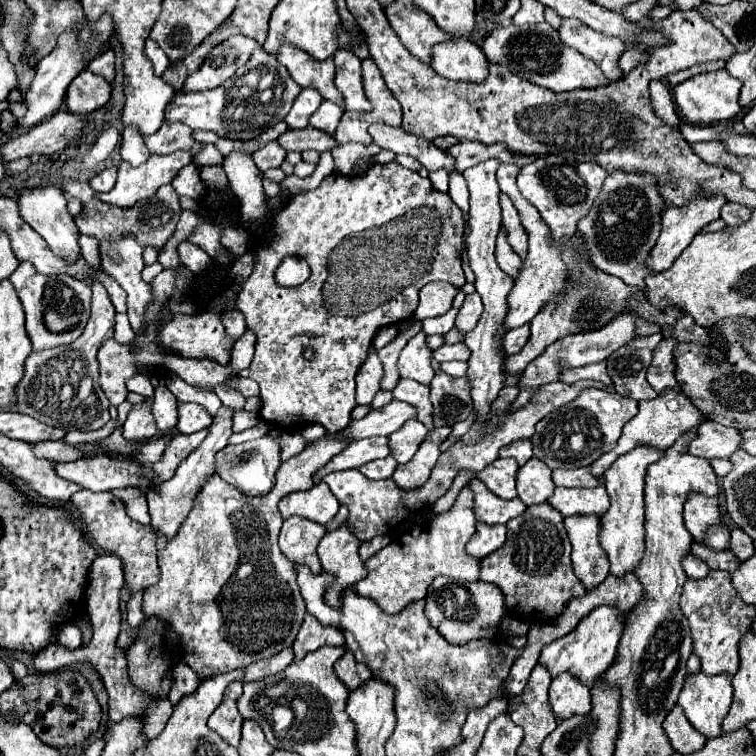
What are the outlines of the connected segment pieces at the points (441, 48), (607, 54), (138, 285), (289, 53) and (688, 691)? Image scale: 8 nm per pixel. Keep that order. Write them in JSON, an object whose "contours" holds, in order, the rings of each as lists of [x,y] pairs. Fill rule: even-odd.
{"contours":[[[[469,38],[435,44],[431,52],[431,68],[447,80],[481,82],[487,76],[487,58]]],[[[563,18],[559,34],[567,46],[579,50],[585,58],[591,58],[609,80],[623,77],[622,70],[617,68],[617,58],[627,49],[621,38],[595,32],[577,18]]],[[[133,236],[99,242],[99,266],[127,292],[127,316],[135,330],[137,326],[143,326],[143,312],[151,302],[149,284],[141,280],[141,270],[145,266],[141,254],[143,250]]],[[[285,42],[277,50],[277,60],[289,70],[291,78],[301,88],[315,88],[325,100],[331,100],[341,106],[341,92],[335,88],[335,64],[333,58],[329,60],[315,60],[307,52],[295,48],[293,44]]],[[[693,672],[685,678],[677,704],[683,708],[687,720],[707,738],[721,734],[721,722],[733,702],[733,676],[707,676]]]]}

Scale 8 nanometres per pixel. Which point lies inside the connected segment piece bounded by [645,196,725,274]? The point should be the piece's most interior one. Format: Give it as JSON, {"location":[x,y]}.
{"location":[678,225]}

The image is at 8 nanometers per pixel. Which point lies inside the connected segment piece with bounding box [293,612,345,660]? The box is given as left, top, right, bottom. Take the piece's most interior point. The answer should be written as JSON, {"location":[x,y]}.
{"location":[312,635]}

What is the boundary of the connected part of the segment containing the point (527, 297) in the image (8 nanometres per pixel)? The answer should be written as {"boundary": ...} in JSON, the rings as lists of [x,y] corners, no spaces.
{"boundary":[[[501,164],[499,170],[497,170],[499,188],[501,188],[501,190],[511,198],[511,202],[515,204],[515,208],[517,208],[517,212],[519,212],[519,218],[521,218],[521,224],[523,224],[523,228],[525,228],[527,234],[529,234],[529,254],[527,254],[527,258],[525,258],[525,262],[523,262],[521,274],[515,278],[513,290],[511,290],[511,294],[509,294],[509,298],[507,298],[507,302],[509,302],[509,314],[507,314],[507,318],[505,318],[505,328],[501,328],[501,334],[505,334],[505,330],[509,330],[509,328],[517,328],[517,326],[523,326],[523,324],[531,322],[531,320],[543,310],[543,306],[545,306],[547,302],[551,302],[553,298],[557,298],[557,296],[563,294],[565,284],[567,284],[567,280],[569,280],[569,268],[567,268],[567,264],[565,264],[563,258],[561,258],[565,250],[577,250],[577,252],[575,252],[577,258],[583,258],[583,262],[589,262],[589,264],[593,266],[593,262],[591,262],[591,258],[589,258],[589,250],[587,250],[587,246],[585,246],[585,242],[583,242],[583,238],[581,238],[579,232],[575,232],[575,234],[569,236],[569,238],[561,238],[561,240],[555,240],[555,238],[553,238],[549,226],[541,220],[537,208],[535,208],[529,200],[525,200],[525,198],[521,196],[521,192],[517,190],[517,186],[515,186],[517,174],[519,174],[519,168],[517,168],[515,164]]]}

